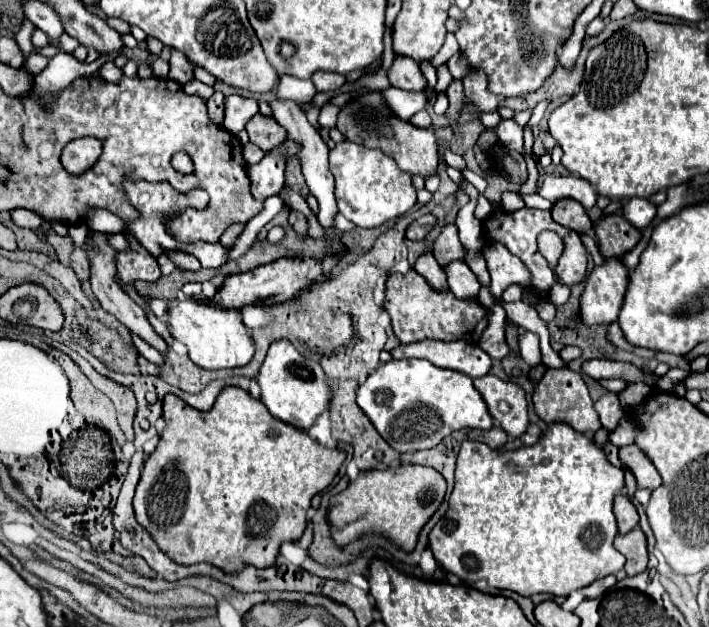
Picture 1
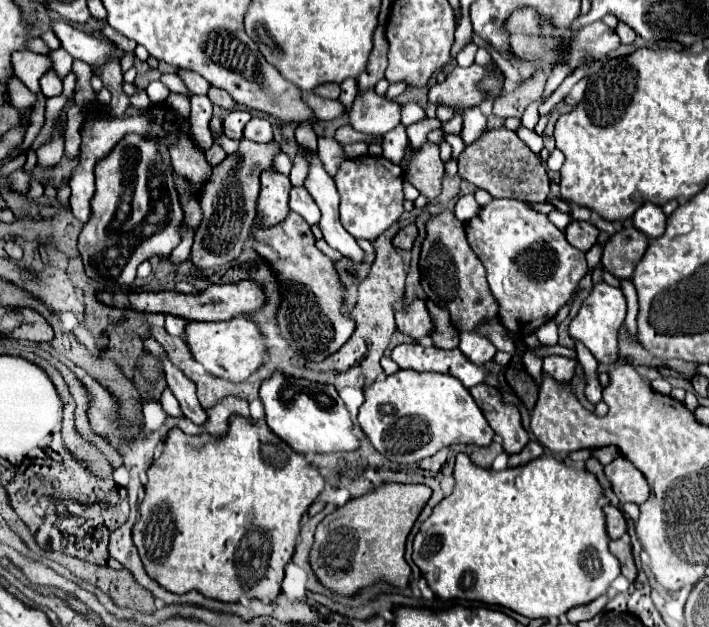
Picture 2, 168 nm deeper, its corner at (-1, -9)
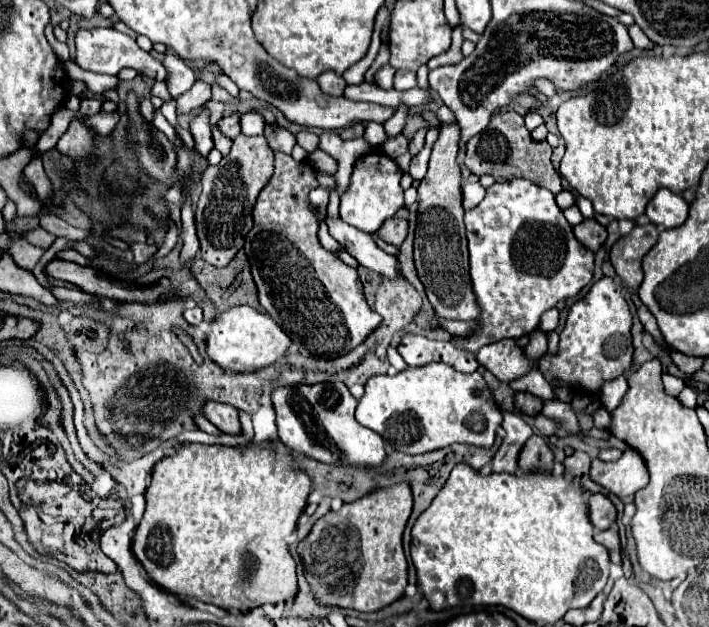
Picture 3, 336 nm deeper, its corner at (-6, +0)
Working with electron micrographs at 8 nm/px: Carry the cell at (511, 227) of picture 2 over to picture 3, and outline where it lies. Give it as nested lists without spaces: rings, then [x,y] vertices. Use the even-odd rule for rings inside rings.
[[[527,179],[493,183],[487,189],[485,199],[477,207],[465,211],[465,227],[469,239],[469,275],[481,315],[477,319],[477,331],[467,337],[451,339],[457,349],[477,353],[483,345],[507,337],[521,339],[533,333],[539,327],[539,319],[547,309],[555,307],[559,299],[575,297],[593,279],[593,251],[589,251],[575,239],[573,227],[567,223],[563,211],[555,203],[555,195]]]

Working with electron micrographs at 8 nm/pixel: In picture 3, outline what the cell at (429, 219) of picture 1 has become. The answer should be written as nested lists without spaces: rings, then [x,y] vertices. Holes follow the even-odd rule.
[[[393,217],[393,219],[387,219],[383,225],[381,225],[381,231],[377,231],[377,235],[391,243],[391,245],[401,245],[407,237],[407,221],[405,219],[399,219],[399,217]]]

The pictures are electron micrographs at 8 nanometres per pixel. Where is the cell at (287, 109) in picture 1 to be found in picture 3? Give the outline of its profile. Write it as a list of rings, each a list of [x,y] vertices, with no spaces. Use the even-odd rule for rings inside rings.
[[[325,219],[329,225],[329,233],[345,247],[347,253],[351,253],[363,267],[379,273],[381,277],[397,277],[399,275],[399,261],[395,255],[387,255],[381,251],[371,235],[365,235],[363,231],[357,231],[355,227],[349,227],[343,219]]]

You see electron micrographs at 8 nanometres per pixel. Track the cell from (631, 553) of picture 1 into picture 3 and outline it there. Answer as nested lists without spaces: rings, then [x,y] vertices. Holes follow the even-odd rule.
[[[605,529],[605,531],[599,531],[599,533],[595,535],[595,541],[601,543],[603,547],[607,547],[611,563],[621,565],[621,545],[619,545],[617,529]]]

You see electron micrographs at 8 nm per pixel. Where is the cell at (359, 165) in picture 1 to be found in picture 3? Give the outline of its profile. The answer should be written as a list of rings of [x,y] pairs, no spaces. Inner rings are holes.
[[[383,151],[359,157],[353,167],[351,185],[347,193],[341,195],[341,219],[357,227],[359,231],[375,233],[385,219],[393,217],[395,211],[403,207],[403,189],[399,185],[399,179],[401,179],[401,169]]]

